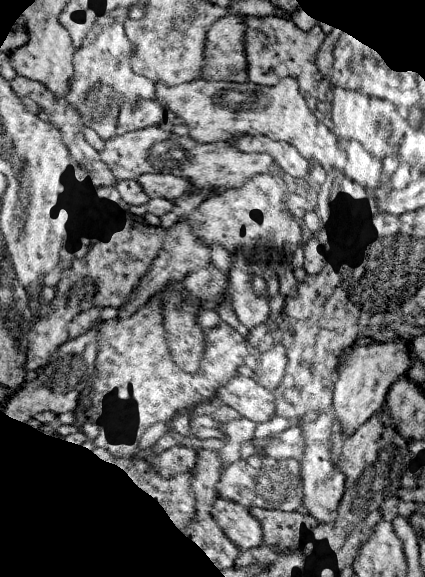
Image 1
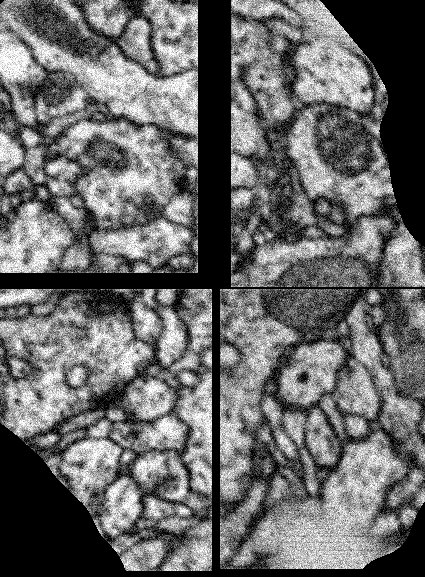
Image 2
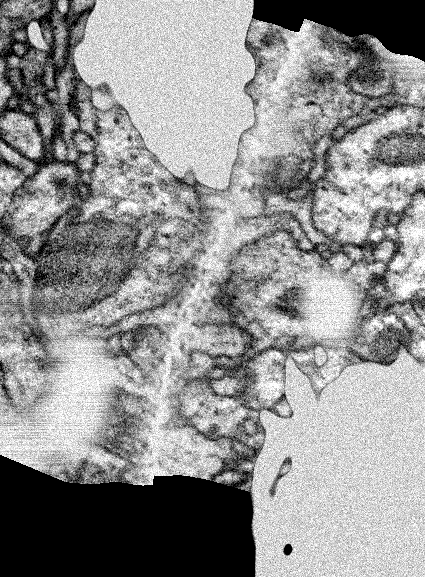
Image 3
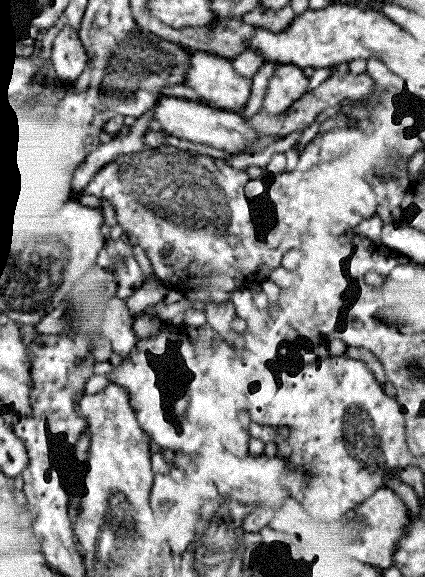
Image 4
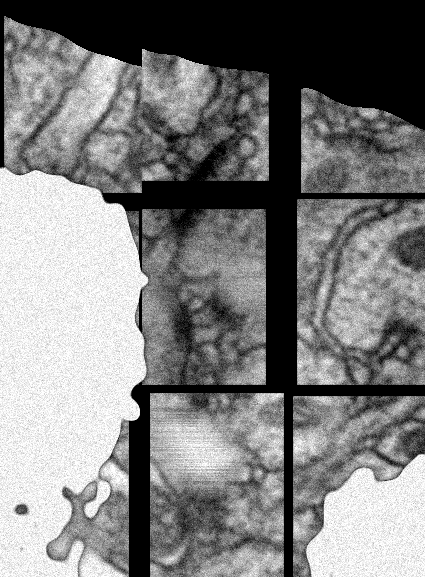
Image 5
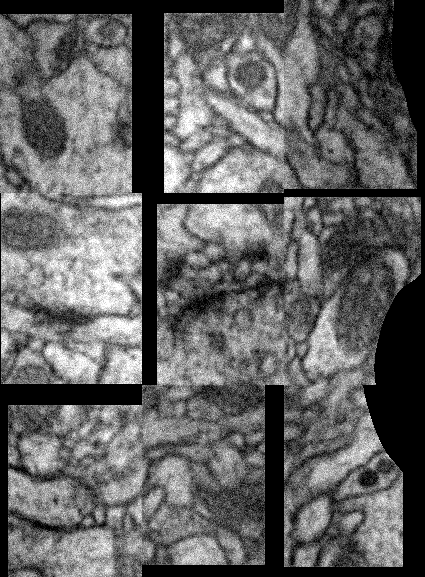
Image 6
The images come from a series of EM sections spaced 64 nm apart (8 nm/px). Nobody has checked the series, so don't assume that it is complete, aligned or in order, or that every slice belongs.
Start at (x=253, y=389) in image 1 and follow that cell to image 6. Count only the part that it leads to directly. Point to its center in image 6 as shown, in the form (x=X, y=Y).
(x=73, y=366)

